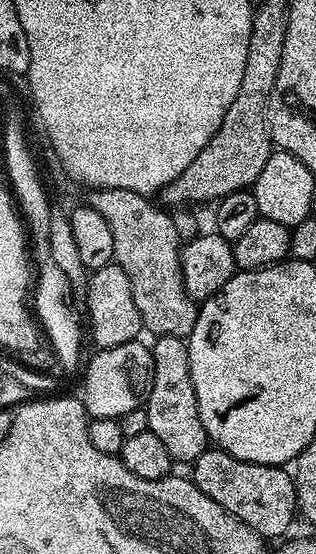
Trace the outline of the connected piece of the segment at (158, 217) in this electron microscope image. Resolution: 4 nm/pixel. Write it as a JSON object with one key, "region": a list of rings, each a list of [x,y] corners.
{"region":[[[128,188],[91,189],[85,205],[90,206],[104,220],[108,220],[108,229],[112,231],[112,248],[114,262],[128,276],[128,284],[132,284],[132,300],[136,300],[136,308],[140,308],[143,327],[151,330],[154,336],[176,336],[189,339],[192,328],[198,319],[199,303],[188,296],[182,279],[182,251],[178,242],[178,226],[169,218],[167,211],[157,201],[151,200],[140,192],[128,192]]]}

